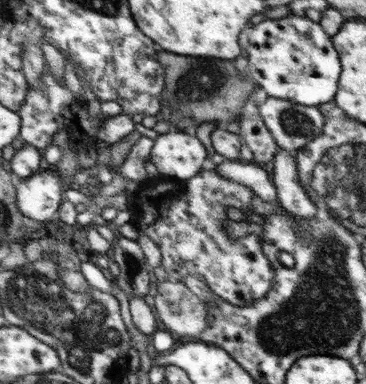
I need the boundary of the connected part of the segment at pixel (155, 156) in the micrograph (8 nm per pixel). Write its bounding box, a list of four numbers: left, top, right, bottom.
[150,129,208,180]

